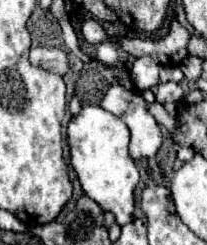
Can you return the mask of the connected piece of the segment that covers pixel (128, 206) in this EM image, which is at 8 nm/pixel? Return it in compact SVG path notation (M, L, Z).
M87 105L81 109L79 117L71 117L67 125L67 135L71 149L71 167L75 169L85 195L91 197L103 213L113 213L119 227L133 223L139 169L129 155L127 125L103 107Z

